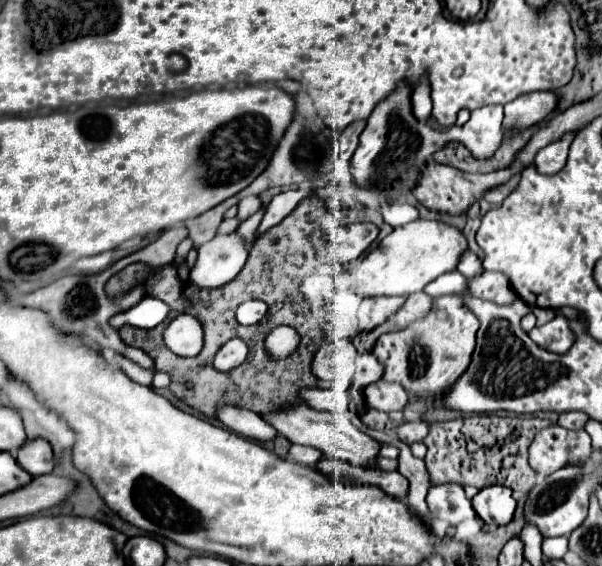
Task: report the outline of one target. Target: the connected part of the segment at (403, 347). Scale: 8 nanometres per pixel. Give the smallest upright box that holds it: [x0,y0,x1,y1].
[373,294,479,414]

